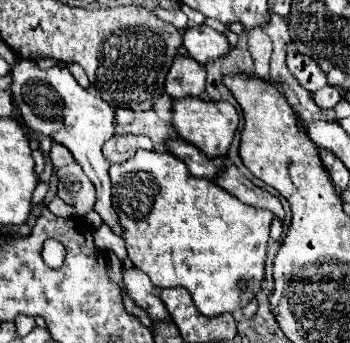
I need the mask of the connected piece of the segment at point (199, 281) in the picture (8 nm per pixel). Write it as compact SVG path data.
M136 151L132 159L110 167L110 179L114 211L122 227L128 257L156 287L180 285L188 289L196 307L206 317L222 315L226 311L232 313L234 309L246 307L256 297L264 275L266 247L274 213L268 209L252 209L234 195L226 193L226 189L214 185L214 181L194 177L182 159L168 151Z

